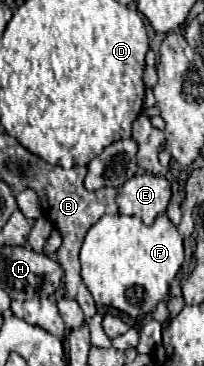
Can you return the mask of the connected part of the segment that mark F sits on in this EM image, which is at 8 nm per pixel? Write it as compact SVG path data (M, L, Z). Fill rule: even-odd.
M166 213L158 215L152 225L144 225L130 215L102 215L86 233L80 265L82 279L98 305L116 307L130 317L154 311L166 299L170 283L184 263L184 245L178 227Z

